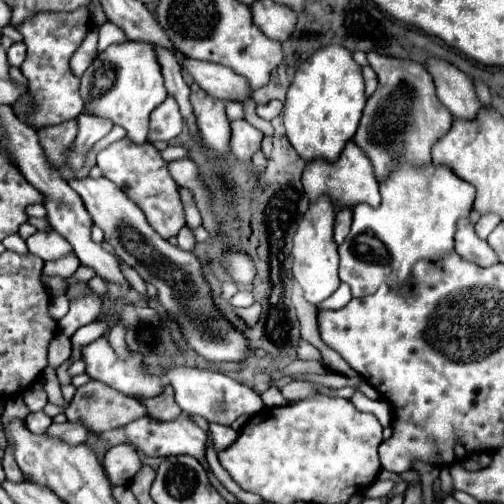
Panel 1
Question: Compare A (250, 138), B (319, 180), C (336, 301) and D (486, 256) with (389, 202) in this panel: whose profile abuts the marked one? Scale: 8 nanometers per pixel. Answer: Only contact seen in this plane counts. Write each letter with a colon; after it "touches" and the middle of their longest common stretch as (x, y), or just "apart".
A: apart
B: touches (369, 204)
C: touches (348, 288)
D: touches (457, 230)

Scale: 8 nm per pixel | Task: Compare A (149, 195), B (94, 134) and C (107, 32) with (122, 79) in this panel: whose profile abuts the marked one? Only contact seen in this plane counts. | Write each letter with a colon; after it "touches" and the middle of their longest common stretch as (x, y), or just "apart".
A: touches (135, 142)
B: touches (99, 117)
C: touches (112, 45)

